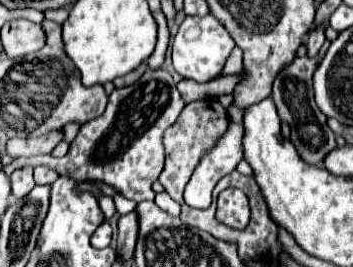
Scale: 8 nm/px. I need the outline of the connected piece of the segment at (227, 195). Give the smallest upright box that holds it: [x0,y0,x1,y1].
[216,189,250,229]

